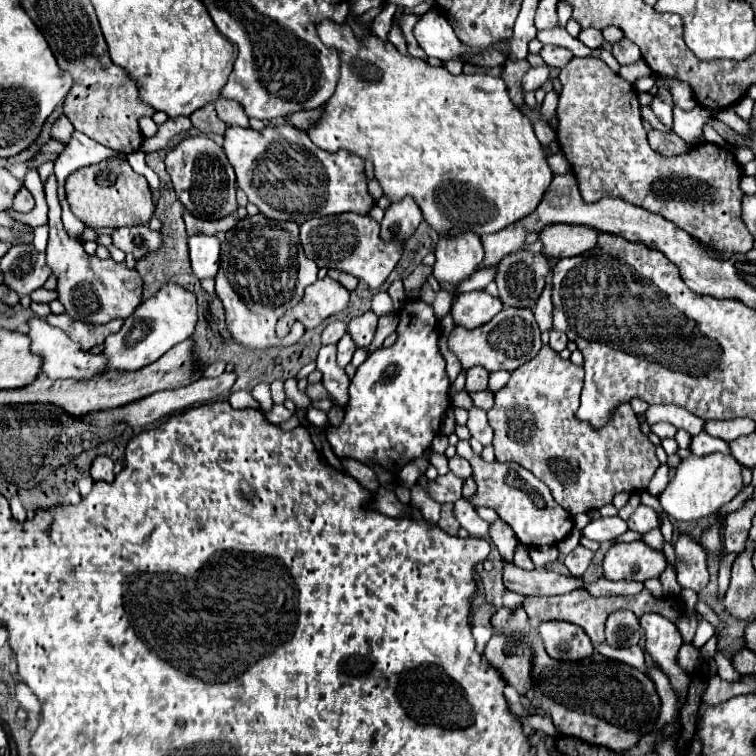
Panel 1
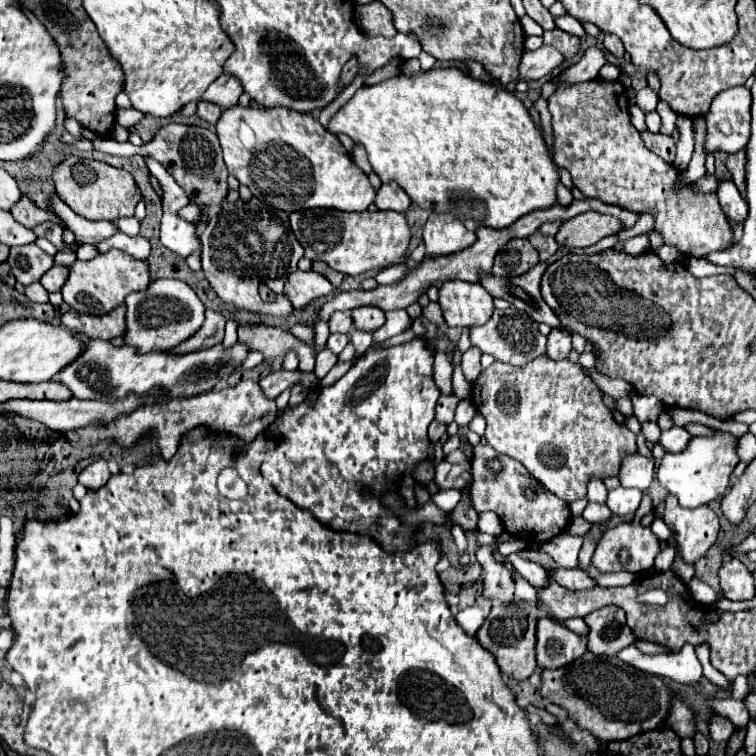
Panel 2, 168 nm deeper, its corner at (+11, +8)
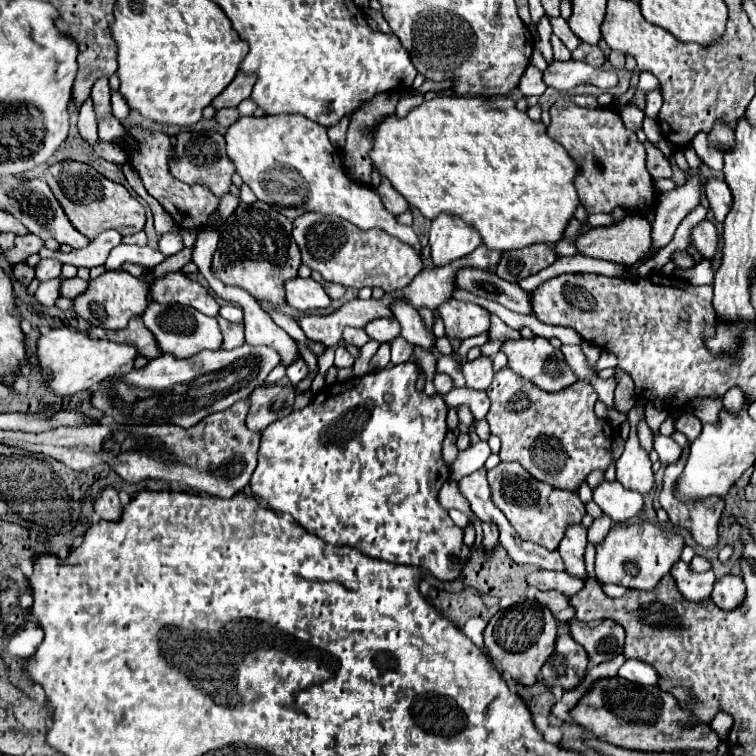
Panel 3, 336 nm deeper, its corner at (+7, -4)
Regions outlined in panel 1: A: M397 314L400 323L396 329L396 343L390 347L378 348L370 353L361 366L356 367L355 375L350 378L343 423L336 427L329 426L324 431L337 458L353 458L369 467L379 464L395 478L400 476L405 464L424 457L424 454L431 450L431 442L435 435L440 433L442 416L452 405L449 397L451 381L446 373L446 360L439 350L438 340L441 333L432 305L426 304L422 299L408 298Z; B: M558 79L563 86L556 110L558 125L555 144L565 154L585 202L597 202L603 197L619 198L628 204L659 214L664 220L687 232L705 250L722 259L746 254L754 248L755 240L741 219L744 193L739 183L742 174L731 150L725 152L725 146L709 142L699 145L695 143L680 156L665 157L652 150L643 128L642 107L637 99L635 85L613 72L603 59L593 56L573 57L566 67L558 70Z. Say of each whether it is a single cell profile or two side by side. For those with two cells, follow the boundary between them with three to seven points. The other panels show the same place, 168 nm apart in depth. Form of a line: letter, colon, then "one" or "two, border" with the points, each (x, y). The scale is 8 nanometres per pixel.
A: one
B: one

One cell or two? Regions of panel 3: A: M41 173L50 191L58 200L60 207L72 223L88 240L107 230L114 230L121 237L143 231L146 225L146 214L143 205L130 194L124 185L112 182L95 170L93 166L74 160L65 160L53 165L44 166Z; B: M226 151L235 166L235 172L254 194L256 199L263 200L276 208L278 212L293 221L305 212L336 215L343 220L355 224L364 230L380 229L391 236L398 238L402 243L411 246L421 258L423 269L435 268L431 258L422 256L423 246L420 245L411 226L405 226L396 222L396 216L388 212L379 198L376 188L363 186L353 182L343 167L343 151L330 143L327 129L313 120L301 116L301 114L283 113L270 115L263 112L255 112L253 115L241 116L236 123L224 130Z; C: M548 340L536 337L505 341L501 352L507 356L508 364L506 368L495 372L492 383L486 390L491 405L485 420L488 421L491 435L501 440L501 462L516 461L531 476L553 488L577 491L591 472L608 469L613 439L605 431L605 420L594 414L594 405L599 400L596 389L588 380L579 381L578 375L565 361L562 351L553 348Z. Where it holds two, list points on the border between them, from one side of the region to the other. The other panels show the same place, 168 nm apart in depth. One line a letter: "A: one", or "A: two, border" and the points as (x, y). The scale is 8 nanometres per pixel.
A: one
B: one
C: two, border (507, 367), (509, 366), (545, 391), (560, 391), (579, 381)

